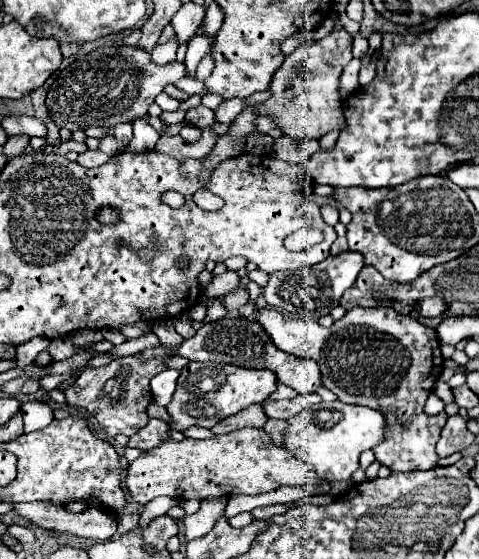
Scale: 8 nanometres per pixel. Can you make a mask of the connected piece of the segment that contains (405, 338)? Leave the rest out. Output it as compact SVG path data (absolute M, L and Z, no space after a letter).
M355 307L331 327L321 327L311 319L285 317L275 309L257 309L255 319L277 349L317 361L323 375L323 387L333 391L339 401L373 407L385 413L389 421L387 441L373 449L381 465L391 471L423 471L437 467L439 455L435 445L441 437L447 413L427 415L423 411L443 369L439 339L431 327L383 307Z

